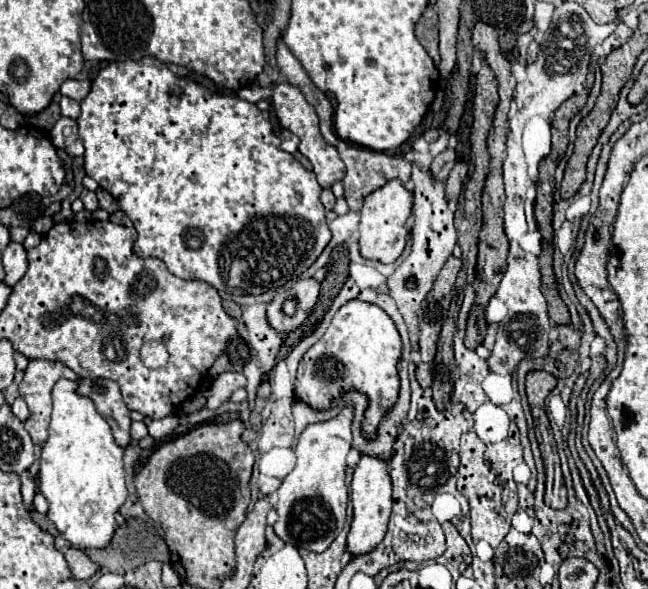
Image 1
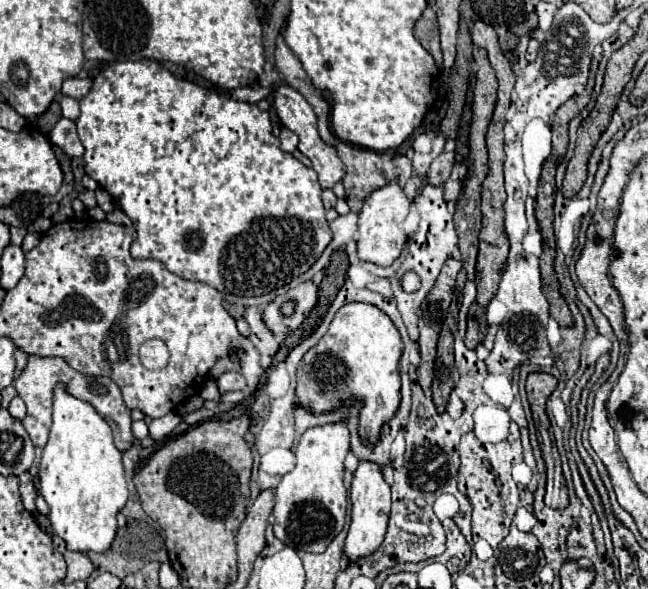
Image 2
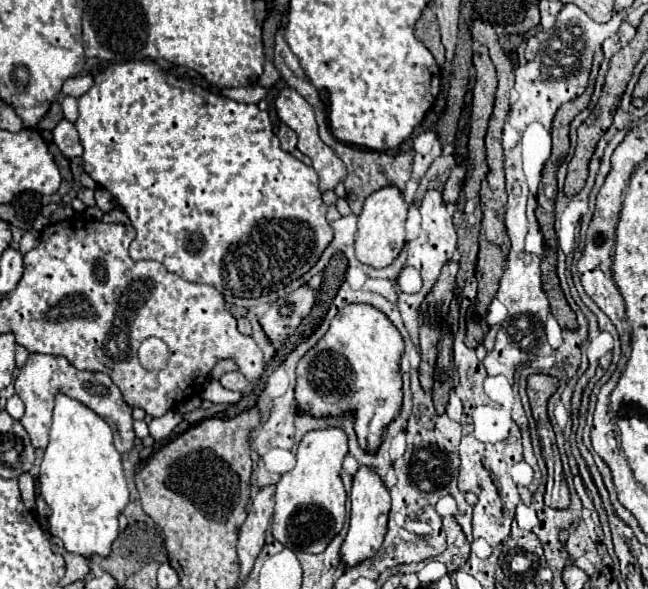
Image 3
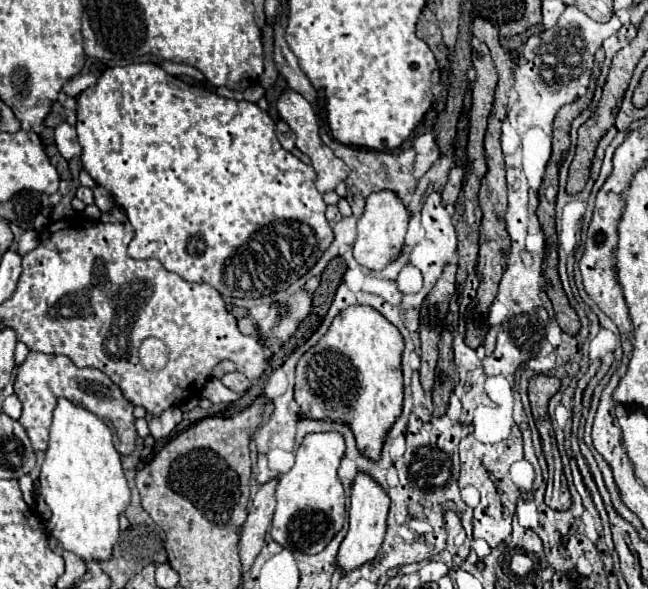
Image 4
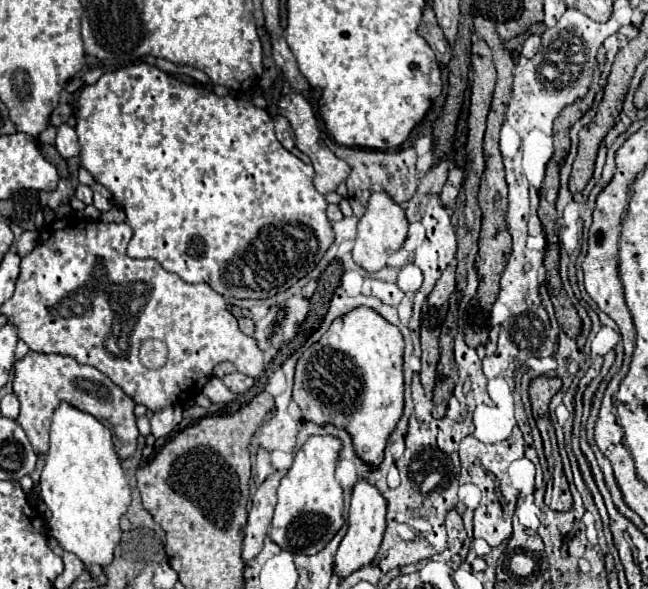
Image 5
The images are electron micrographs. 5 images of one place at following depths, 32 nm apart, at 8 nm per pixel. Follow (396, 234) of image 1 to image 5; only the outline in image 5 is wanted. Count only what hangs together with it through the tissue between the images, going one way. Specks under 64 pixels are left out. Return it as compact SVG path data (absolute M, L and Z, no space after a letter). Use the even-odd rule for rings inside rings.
M386 192L372 194L366 206L366 212L358 222L358 236L354 240L354 250L352 250L354 262L368 272L382 270L386 266L388 256L402 248L406 232L408 232L408 220L406 220L404 208L398 202L394 202L392 196Z

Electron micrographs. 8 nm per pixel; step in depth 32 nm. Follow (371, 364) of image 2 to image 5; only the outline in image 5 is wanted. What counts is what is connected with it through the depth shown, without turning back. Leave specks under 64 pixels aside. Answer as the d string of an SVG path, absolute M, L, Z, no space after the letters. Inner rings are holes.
M358 306L348 310L344 316L338 316L328 332L314 346L310 346L296 364L294 402L300 406L302 418L316 424L334 424L338 428L348 428L354 440L356 454L362 460L368 460L368 464L380 464L380 460L384 458L386 440L400 420L404 408L402 352L404 340L400 330L372 308Z

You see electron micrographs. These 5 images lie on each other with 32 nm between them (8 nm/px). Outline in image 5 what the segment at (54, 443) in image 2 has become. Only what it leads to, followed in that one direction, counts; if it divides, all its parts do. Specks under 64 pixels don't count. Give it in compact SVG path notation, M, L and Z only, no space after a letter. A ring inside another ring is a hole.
M60 402L60 406L54 410L54 420L50 426L50 450L46 452L44 468L40 474L40 496L52 512L48 530L66 552L74 552L86 566L104 566L112 562L112 550L122 534L120 518L130 506L130 486L114 450L112 432L98 418L74 408L68 402Z

